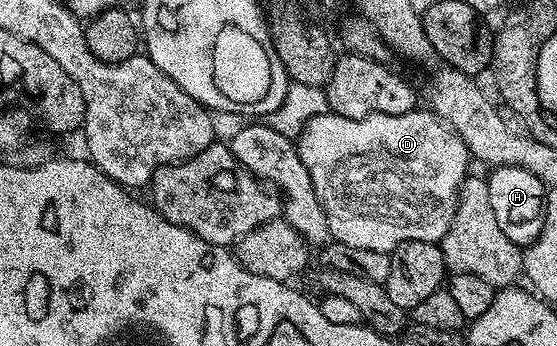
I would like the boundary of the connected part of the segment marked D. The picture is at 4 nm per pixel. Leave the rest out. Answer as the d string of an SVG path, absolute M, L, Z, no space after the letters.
M415 110L399 116L385 116L377 112L359 120L333 114L317 116L302 127L302 131L296 137L296 147L300 162L304 164L304 170L308 170L308 178L312 178L316 198L320 198L320 206L324 206L324 214L328 218L331 237L339 244L356 246L360 250L380 250L389 253L404 242L412 242L413 240L419 240L420 242L441 241L442 235L450 228L450 223L454 217L454 209L458 207L458 191L462 181L468 175L466 167L472 164L472 157L466 149L466 144L439 116L434 115L429 110L423 110L423 112Z

